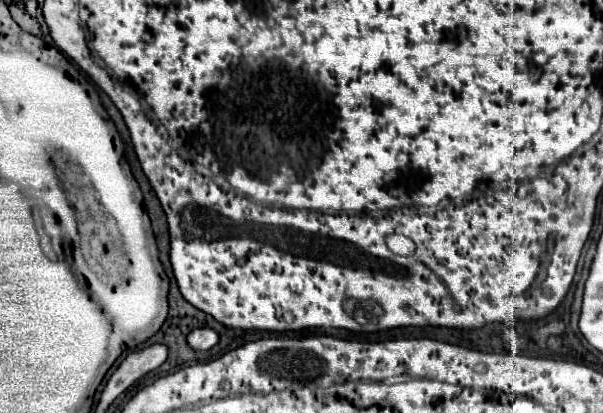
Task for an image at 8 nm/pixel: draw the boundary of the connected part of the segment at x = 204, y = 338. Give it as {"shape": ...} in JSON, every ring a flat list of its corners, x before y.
{"shape":[[197,328,187,336,187,344,191,350,209,350,217,342,219,342,219,336,211,328]]}

